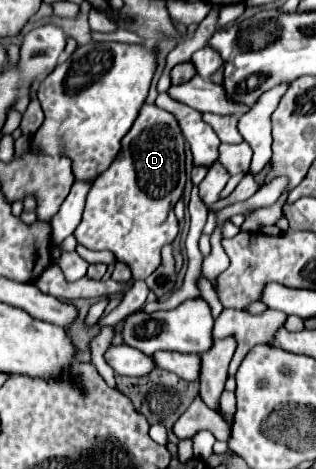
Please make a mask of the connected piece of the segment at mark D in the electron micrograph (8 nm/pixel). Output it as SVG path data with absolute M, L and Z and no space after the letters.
M145 103L111 167L99 175L87 193L83 219L75 229L77 243L93 251L111 251L129 265L135 279L147 279L161 265L161 249L179 233L173 207L185 187L185 139L177 119Z

